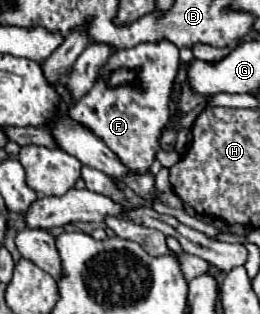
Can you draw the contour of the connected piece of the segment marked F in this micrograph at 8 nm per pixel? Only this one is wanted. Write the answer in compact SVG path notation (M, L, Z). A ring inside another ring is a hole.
M166 40L160 44L138 44L136 48L114 52L100 68L100 76L92 90L78 100L68 114L72 120L80 122L94 136L98 136L114 154L118 154L120 162L128 166L130 172L146 174L156 160L160 150L160 134L170 120L170 96L178 64L178 48ZM120 68L136 70L136 82L110 86L110 74Z

